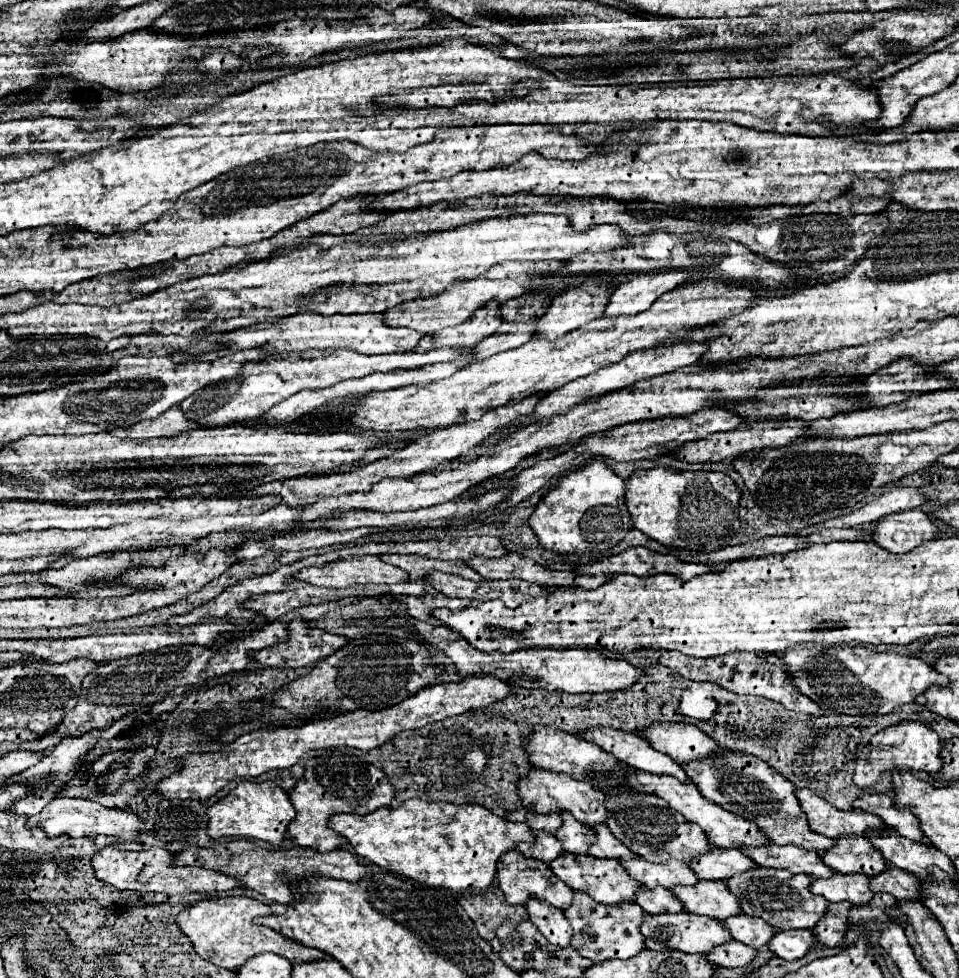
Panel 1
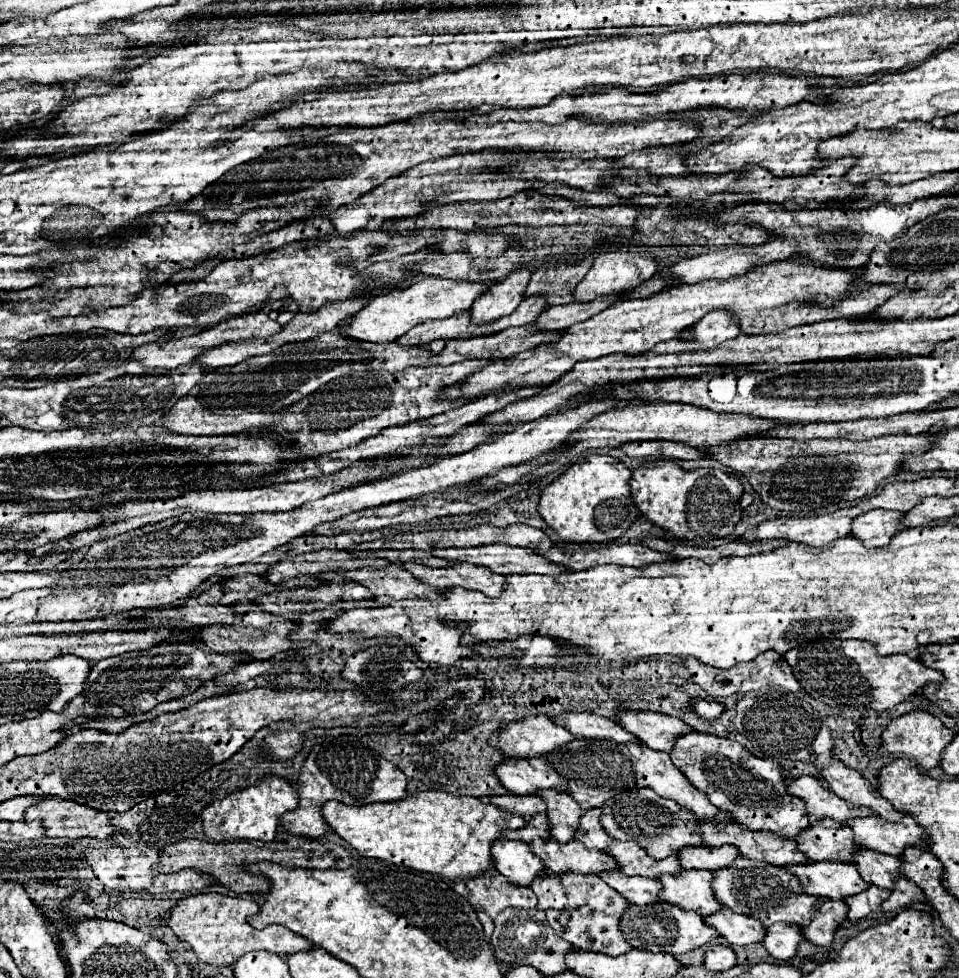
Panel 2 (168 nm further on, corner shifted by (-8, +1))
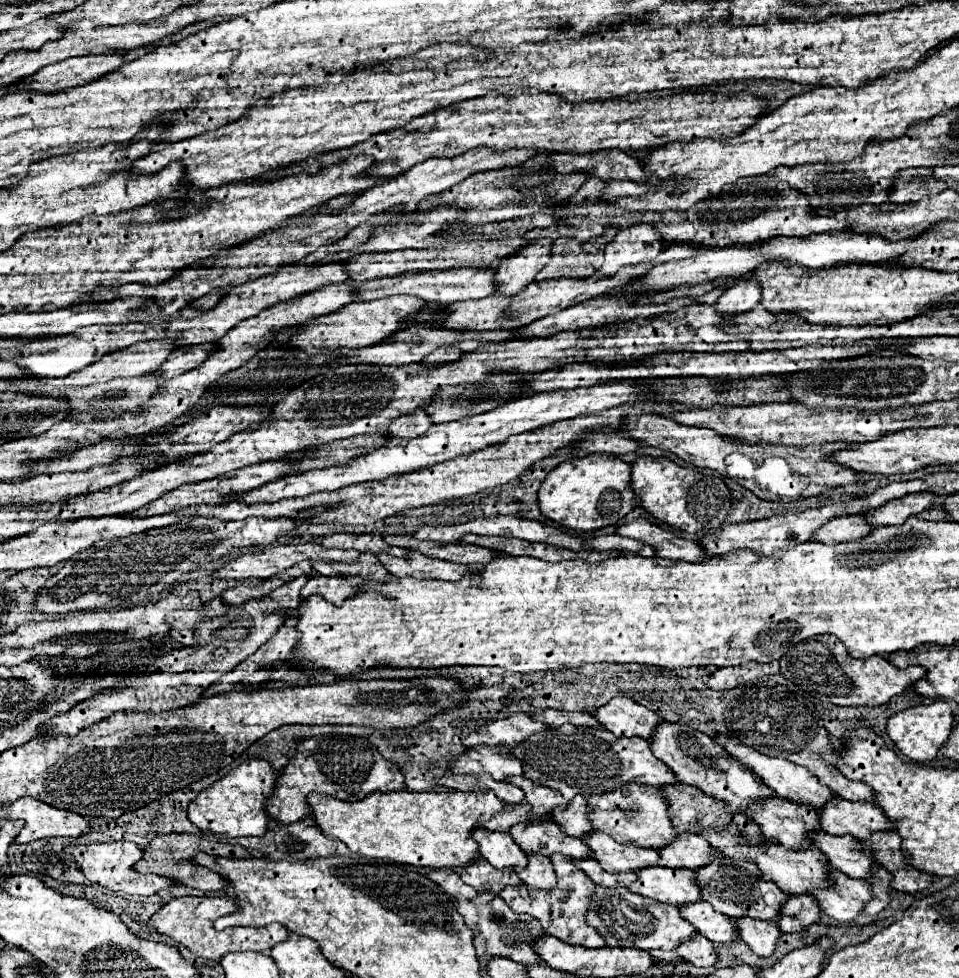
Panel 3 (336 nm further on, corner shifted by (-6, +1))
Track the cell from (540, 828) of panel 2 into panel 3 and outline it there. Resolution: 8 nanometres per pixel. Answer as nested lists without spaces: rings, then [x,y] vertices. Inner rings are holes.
[[[503,803],[503,809],[499,813],[495,813],[489,821],[485,821],[483,827],[487,831],[509,831],[513,825],[527,821],[529,811],[531,811],[529,803],[519,803],[519,805]]]

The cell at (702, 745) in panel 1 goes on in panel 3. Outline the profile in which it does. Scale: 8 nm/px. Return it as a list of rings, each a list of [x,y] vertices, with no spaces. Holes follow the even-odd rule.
[[[627,697],[611,699],[607,705],[591,711],[591,715],[611,733],[625,737],[637,735],[647,739],[651,737],[653,727],[661,723],[661,719],[653,711]]]

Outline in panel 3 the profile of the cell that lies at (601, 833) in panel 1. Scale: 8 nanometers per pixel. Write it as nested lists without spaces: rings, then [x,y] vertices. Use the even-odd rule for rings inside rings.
[[[573,797],[565,809],[553,809],[551,817],[571,837],[583,837],[583,833],[591,831],[591,823],[587,821],[585,797]]]

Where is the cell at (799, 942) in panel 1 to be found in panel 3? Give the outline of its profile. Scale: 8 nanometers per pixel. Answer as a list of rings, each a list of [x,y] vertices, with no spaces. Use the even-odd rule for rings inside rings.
[[[739,917],[737,921],[739,937],[757,953],[759,957],[769,957],[775,951],[775,943],[781,935],[777,921],[755,921],[749,917]]]

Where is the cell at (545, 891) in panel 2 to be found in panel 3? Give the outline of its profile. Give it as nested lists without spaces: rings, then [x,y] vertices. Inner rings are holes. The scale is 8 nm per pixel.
[[[527,855],[529,863],[527,867],[519,869],[519,877],[527,887],[535,887],[535,889],[553,889],[555,887],[555,873],[553,873],[553,865],[549,857],[543,855]]]

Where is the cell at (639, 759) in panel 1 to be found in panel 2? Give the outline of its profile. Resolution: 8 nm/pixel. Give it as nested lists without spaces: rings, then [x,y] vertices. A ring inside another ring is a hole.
[[[565,713],[557,719],[561,727],[565,727],[575,737],[587,737],[587,739],[607,739],[613,743],[641,743],[633,733],[617,725],[617,721],[599,717],[595,713]]]

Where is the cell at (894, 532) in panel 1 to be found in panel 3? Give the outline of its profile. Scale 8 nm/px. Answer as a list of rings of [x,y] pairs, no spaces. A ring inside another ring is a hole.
[[[843,515],[843,517],[833,517],[829,523],[821,525],[811,541],[819,541],[819,543],[843,543],[843,541],[857,541],[861,537],[865,537],[871,531],[871,527],[867,525],[865,517],[861,515]]]

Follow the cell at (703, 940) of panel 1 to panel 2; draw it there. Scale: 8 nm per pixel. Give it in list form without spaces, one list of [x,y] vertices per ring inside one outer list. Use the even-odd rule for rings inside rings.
[[[659,901],[657,905],[631,905],[625,911],[625,917],[621,917],[621,931],[625,933],[625,937],[629,937],[629,943],[635,945],[635,949],[647,949],[647,951],[665,951],[671,955],[679,955],[679,953],[687,953],[699,947],[709,945],[713,939],[719,937],[717,929],[711,929],[701,915],[691,913],[691,911],[683,911],[679,907],[673,907],[669,903]]]

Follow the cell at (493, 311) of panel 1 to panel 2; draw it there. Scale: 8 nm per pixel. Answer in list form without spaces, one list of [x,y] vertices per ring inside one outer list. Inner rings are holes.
[[[521,269],[509,275],[507,279],[497,281],[497,285],[493,285],[493,289],[485,293],[485,297],[477,297],[471,309],[471,325],[487,325],[501,317],[511,315],[517,309],[517,305],[523,301],[529,277],[531,271]]]

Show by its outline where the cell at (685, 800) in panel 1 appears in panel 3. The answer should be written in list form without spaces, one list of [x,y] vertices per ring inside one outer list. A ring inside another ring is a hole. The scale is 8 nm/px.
[[[571,723],[555,729],[547,727],[511,747],[511,753],[523,763],[523,777],[559,791],[567,801],[571,801],[575,795],[591,797],[595,793],[607,793],[629,781],[655,787],[677,781],[675,773],[671,773],[671,769],[667,769],[667,765],[663,765],[663,761],[651,753],[647,739],[613,737],[613,733],[603,727],[591,729],[575,727]]]

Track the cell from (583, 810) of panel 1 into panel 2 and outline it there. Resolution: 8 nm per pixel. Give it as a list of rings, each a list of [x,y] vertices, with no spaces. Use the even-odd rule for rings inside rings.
[[[545,757],[507,759],[495,773],[501,785],[513,795],[531,795],[541,789],[569,791],[567,779],[561,777]]]

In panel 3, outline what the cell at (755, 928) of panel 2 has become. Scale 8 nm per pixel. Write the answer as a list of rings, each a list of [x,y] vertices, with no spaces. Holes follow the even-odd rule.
[[[695,901],[695,903],[685,903],[679,907],[681,917],[687,919],[695,931],[715,945],[729,943],[733,937],[733,923],[727,915],[717,913],[709,903],[705,901]]]

